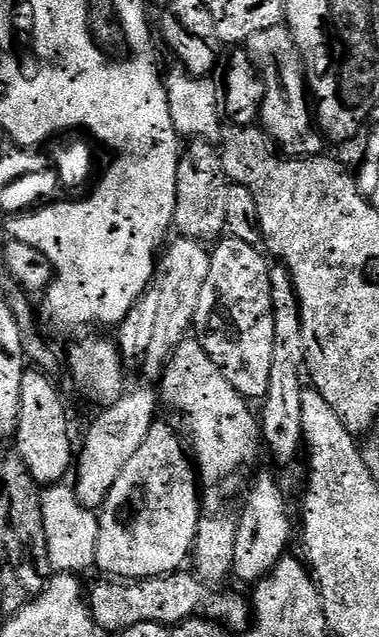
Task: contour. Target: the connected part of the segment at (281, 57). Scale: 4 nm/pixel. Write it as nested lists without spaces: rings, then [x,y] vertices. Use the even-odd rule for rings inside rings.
[[[287,24],[270,27],[270,31],[258,31],[258,35],[250,35],[246,42],[246,52],[264,84],[264,102],[258,118],[264,132],[277,146],[284,145],[283,152],[289,158],[317,156],[326,141],[314,120],[304,62],[300,59],[300,52]]]

